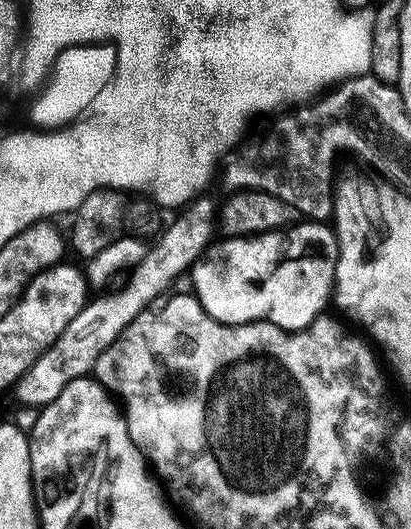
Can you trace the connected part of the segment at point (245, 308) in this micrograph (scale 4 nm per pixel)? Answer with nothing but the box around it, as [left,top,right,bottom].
[189,221,339,331]

